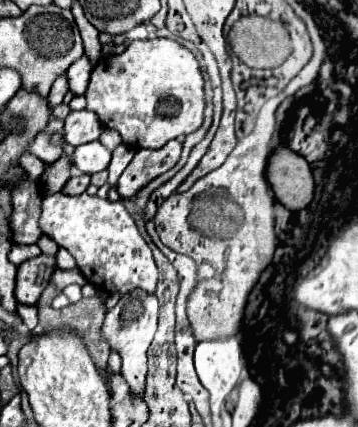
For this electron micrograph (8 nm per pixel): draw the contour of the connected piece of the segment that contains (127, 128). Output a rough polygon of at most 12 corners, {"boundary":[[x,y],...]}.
{"boundary":[[135,40],[101,58],[87,108],[131,148],[203,124],[191,50]]}

